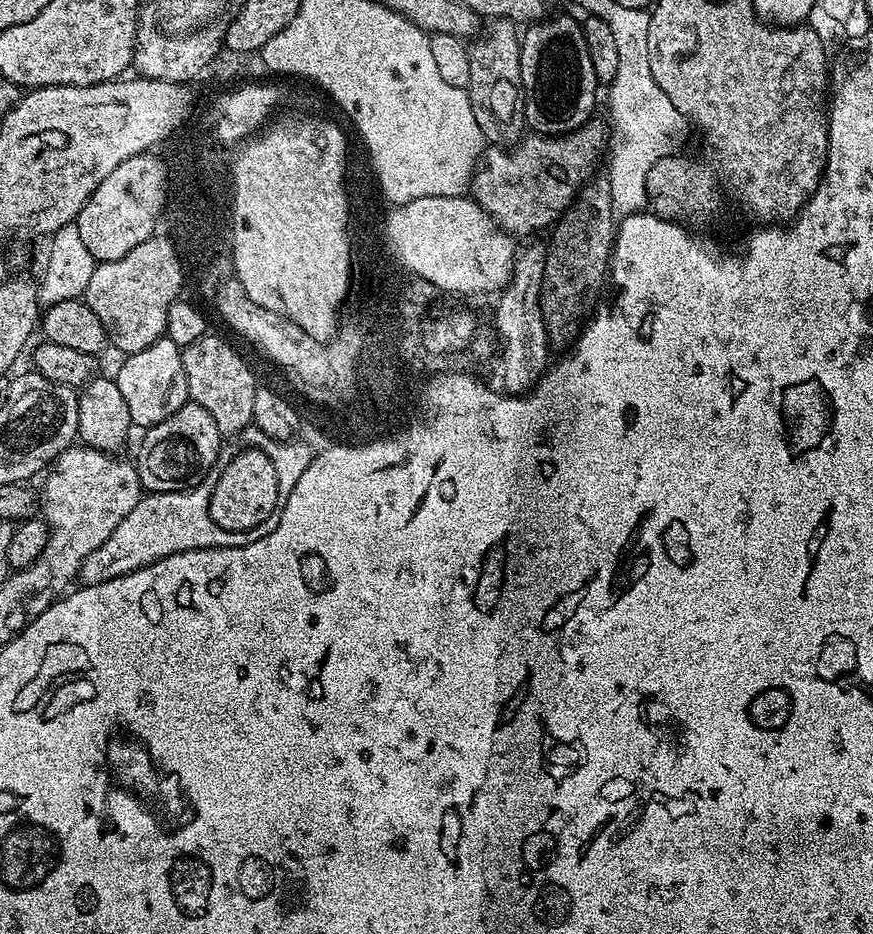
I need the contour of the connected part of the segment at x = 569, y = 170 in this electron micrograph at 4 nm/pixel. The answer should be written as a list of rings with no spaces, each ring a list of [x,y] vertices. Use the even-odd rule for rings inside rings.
[[[589,119],[567,135],[528,134],[511,147],[489,147],[472,174],[471,199],[492,218],[496,227],[516,238],[535,228],[554,225],[570,204],[569,198],[560,196],[560,180],[572,190],[579,189],[597,171],[596,163],[608,144],[604,124],[596,119]]]

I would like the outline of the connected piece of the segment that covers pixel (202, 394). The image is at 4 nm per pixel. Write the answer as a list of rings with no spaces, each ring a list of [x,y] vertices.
[[[205,334],[198,338],[189,348],[183,349],[184,369],[186,370],[186,386],[191,403],[202,406],[210,418],[214,418],[214,426],[218,426],[221,437],[236,438],[240,431],[252,424],[254,414],[254,394],[258,387],[258,381],[254,373],[248,369],[248,364],[223,340],[220,336]]]

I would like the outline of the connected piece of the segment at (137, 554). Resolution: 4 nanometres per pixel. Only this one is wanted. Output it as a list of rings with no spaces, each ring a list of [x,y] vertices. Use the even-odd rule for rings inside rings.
[[[154,492],[141,495],[140,501],[118,522],[114,534],[98,546],[82,562],[78,577],[81,585],[110,582],[110,578],[118,578],[130,574],[139,568],[150,566],[162,558],[175,552],[189,552],[194,546],[184,546],[184,536],[172,532],[172,492]]]

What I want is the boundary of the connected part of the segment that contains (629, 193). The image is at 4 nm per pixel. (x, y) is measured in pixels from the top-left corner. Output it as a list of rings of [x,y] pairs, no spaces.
[[[618,52],[617,76],[607,90],[609,90],[608,104],[612,107],[612,120],[616,123],[616,130],[620,134],[620,145],[617,146],[616,153],[612,156],[612,165],[606,169],[613,199],[612,208],[617,217],[635,216],[643,213],[648,204],[646,174],[650,174],[654,162],[658,162],[673,151],[672,144],[678,143],[683,138],[684,131],[690,128],[690,121],[676,109],[674,102],[670,102],[670,98],[666,98],[666,94],[662,94],[662,86],[658,86],[654,74],[650,74],[650,54],[648,52],[644,58],[622,56],[622,52]]]

